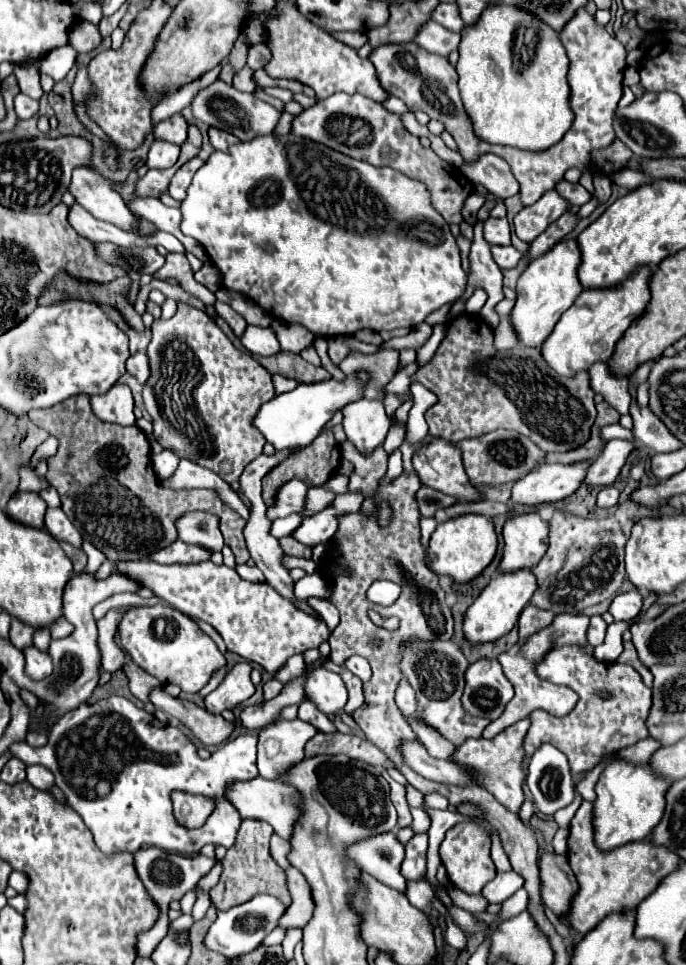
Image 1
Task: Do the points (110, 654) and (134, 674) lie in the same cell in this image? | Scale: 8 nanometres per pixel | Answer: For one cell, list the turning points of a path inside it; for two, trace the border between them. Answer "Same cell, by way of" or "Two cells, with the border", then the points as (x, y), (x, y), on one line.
Two cells, with the border (117, 629), (115, 630), (116, 633), (114, 635), (114, 641), (116, 643), (116, 646), (118, 646), (118, 648), (124, 654), (124, 664), (122, 669)

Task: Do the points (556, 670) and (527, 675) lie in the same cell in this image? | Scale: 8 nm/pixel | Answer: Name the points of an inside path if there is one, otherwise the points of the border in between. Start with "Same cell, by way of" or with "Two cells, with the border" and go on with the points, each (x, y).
Two cells, with the border (575, 691), (563, 685), (553, 684), (549, 680), (541, 678), (538, 673), (538, 665), (540, 665), (544, 657), (551, 650), (570, 646)

